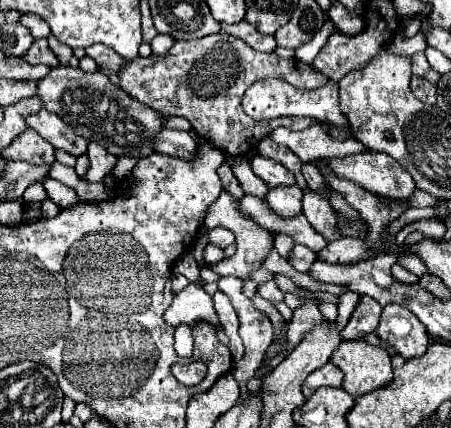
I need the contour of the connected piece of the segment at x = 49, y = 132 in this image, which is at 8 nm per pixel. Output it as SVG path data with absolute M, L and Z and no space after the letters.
M40 110L38 114L32 114L30 118L26 118L28 128L34 128L44 140L48 140L54 148L66 150L74 156L82 156L86 154L88 148L88 140L82 138L80 134L76 134L62 118L58 118L56 114L48 112L48 110Z

